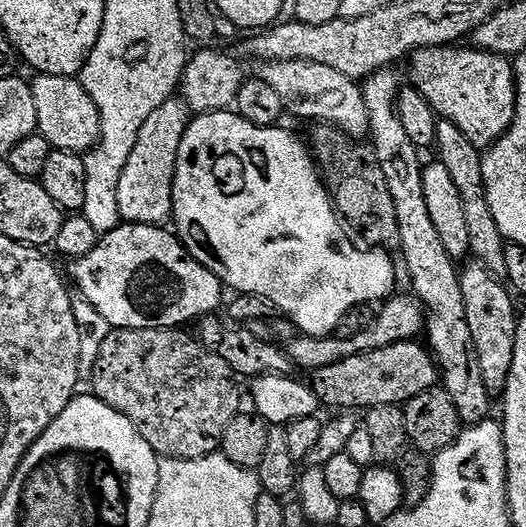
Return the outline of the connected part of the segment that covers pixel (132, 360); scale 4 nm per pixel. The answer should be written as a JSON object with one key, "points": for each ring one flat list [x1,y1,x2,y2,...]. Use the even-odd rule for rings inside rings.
{"points":[[113,329,108,332,110,335,101,343,101,348,97,351,97,360,93,363,93,387,92,394,108,405,111,409,115,409,119,413,123,413,123,417,127,417,127,421,131,421,131,425,135,425,135,429,141,434,141,439,147,441,150,451,158,456,166,455,166,460,176,461,179,459,202,459,205,455,214,454,220,448,221,438,224,437,224,430,232,421,233,416,238,414,237,407,237,387,234,374,229,370,228,364,221,359,219,355,212,355,210,351,206,351,200,343,189,339,181,329]]}

